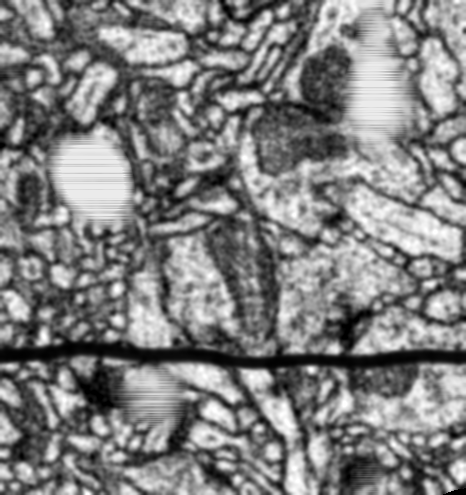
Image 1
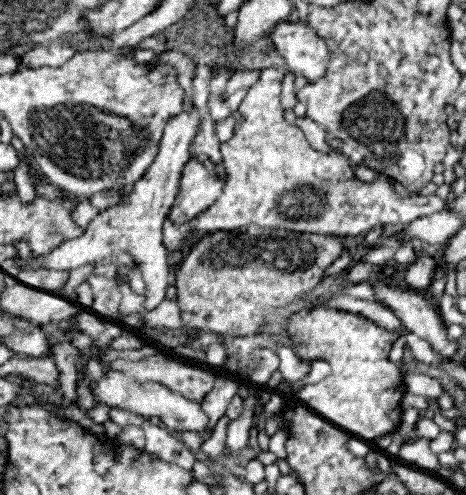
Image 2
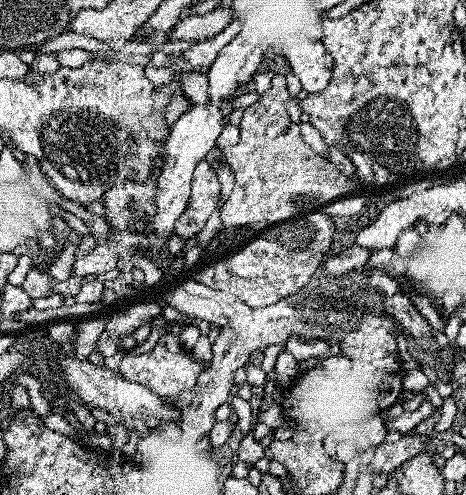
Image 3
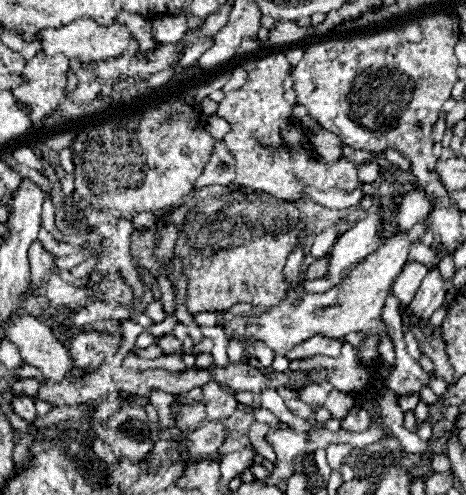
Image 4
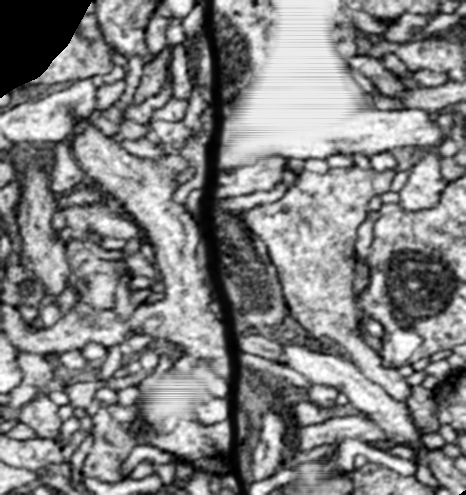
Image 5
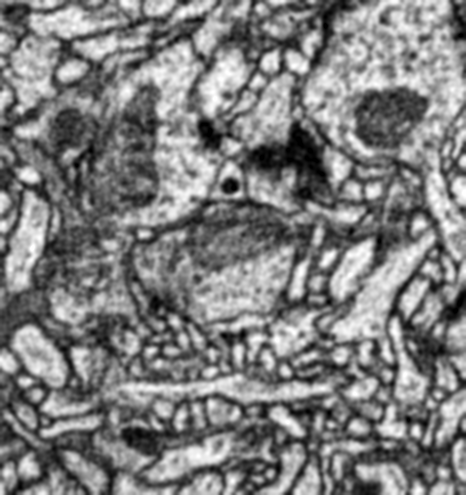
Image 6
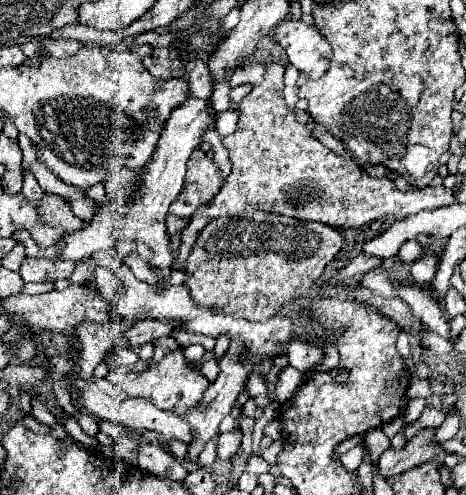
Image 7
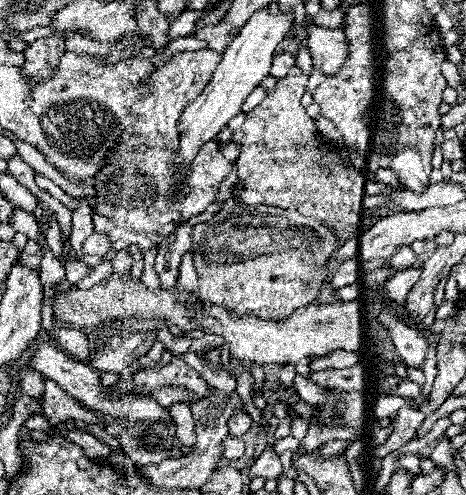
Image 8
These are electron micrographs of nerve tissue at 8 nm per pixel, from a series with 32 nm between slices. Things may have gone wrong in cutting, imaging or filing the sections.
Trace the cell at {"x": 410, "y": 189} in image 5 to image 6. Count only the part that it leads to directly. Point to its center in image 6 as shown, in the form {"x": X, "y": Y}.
{"x": 311, "y": 42}

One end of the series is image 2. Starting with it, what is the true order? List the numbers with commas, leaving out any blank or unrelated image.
2, 7, 3, 5, 8, 1, 4, 6

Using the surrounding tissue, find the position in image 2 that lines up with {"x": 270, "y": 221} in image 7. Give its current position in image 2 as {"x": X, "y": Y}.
{"x": 264, "y": 232}

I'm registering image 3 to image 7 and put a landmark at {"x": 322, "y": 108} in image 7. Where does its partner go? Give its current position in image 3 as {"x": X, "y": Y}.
{"x": 325, "y": 120}

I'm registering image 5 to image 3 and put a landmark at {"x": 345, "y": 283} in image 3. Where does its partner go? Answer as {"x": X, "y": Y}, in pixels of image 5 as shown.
{"x": 250, "y": 364}

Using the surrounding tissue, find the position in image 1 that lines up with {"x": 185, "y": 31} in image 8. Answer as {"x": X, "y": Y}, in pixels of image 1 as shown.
{"x": 438, "y": 168}

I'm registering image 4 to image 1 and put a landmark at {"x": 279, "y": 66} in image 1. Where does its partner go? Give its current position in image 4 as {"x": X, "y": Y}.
{"x": 38, "y": 154}

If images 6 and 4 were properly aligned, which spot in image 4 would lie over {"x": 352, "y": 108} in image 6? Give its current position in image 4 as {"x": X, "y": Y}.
{"x": 345, "y": 91}

